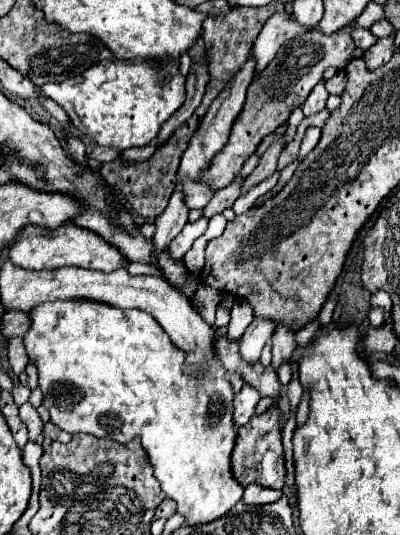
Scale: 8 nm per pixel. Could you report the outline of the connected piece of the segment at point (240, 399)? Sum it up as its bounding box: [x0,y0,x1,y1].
[233,385,261,427]

